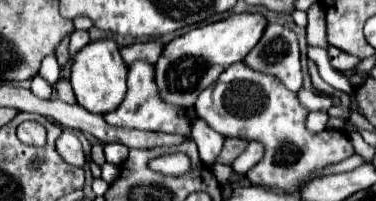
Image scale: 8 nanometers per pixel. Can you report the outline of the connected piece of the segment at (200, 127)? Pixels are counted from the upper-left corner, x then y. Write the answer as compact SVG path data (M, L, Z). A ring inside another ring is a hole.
M196 118L192 122L192 140L198 144L198 154L204 164L214 164L216 156L222 150L224 136L214 132L202 118Z

